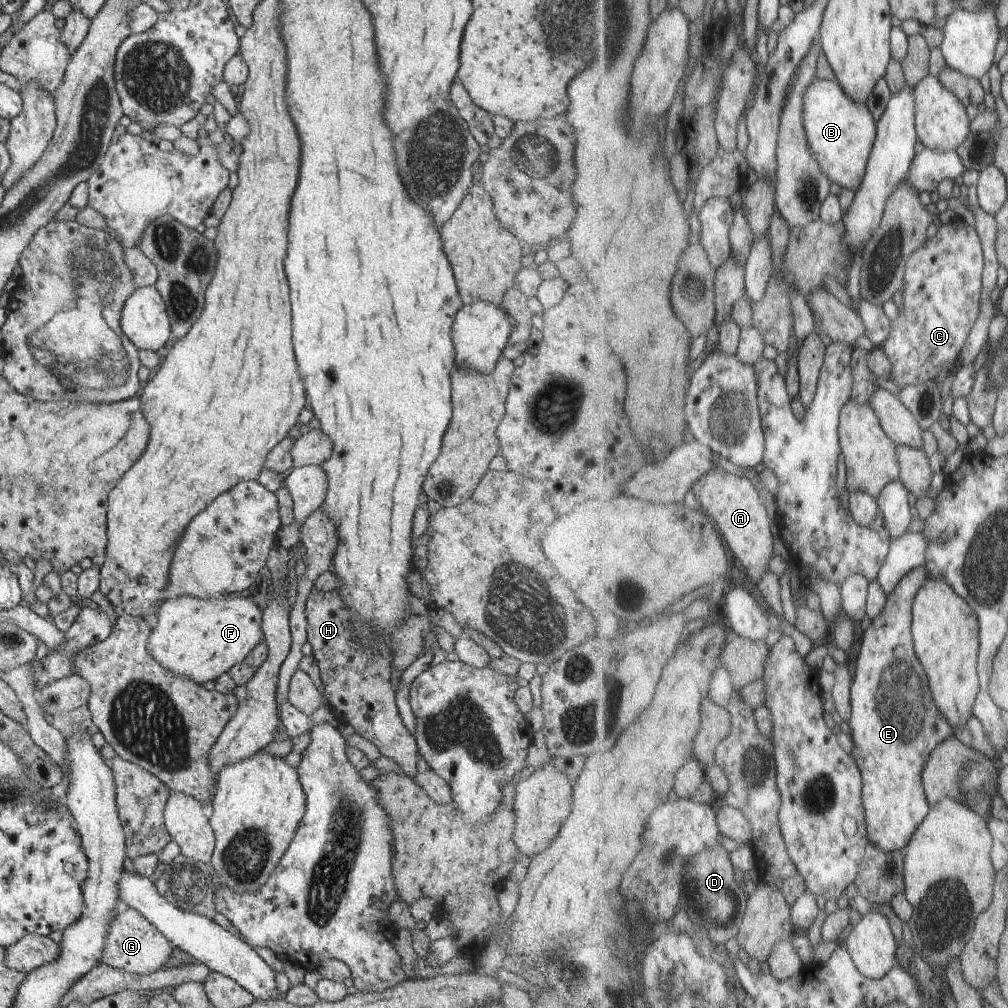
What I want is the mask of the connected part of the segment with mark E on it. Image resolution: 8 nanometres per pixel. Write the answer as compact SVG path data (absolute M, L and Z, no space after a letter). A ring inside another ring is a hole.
M926 565L910 571L894 594L888 597L884 611L866 626L853 684L854 712L849 722L857 744L854 754L865 776L865 805L871 840L886 851L907 847L931 815L934 806L925 785L925 768L937 748L956 734L955 726L938 708L930 675L919 657L914 634L915 602L919 592L930 584L931 578Z

